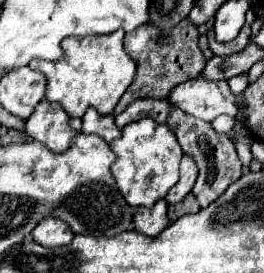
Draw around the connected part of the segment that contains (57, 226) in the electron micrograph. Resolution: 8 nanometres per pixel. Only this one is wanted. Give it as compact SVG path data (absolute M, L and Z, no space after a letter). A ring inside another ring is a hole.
M43 218L31 232L33 240L39 242L45 248L57 248L57 246L67 246L73 240L71 228L59 220L59 218Z

